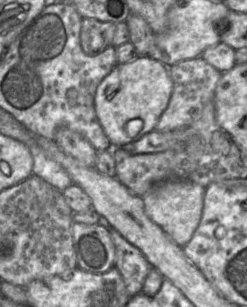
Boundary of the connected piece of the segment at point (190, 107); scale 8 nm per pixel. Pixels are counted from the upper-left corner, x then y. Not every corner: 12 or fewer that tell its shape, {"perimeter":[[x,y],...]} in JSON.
{"perimeter":[[201,57],[169,67],[173,91],[155,127],[183,128],[213,101],[220,71]]}

